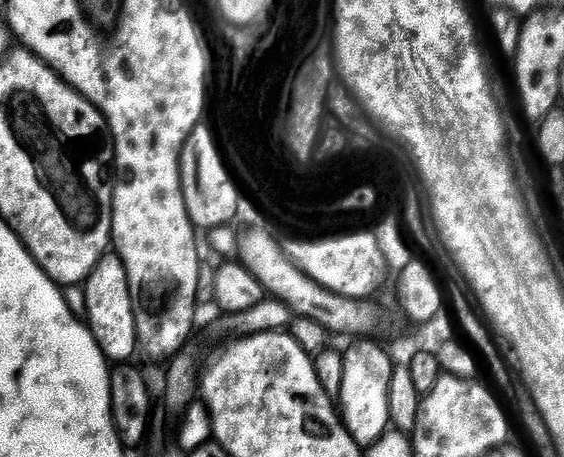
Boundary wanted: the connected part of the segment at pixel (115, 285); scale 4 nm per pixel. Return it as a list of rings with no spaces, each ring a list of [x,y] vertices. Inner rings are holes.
[[[105,255],[94,267],[94,271],[83,282],[84,309],[88,312],[86,324],[92,330],[94,339],[99,343],[105,357],[112,363],[128,363],[138,353],[136,340],[137,302],[130,291],[126,267],[118,255]]]

